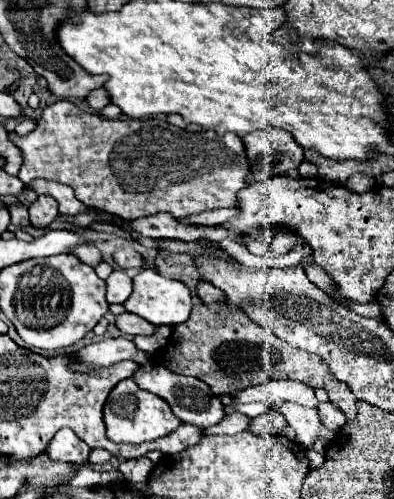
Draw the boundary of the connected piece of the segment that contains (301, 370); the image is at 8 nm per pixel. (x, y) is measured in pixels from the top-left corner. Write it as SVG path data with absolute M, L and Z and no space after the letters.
M196 305L188 321L172 327L168 345L152 355L152 363L176 371L178 375L192 375L202 379L210 385L214 395L228 395L252 385L266 383L270 379L294 379L314 389L326 389L330 401L344 411L348 421L352 421L358 413L358 399L352 389L346 383L336 381L328 365L318 355L288 345L270 329L252 321L248 315L228 307Z

